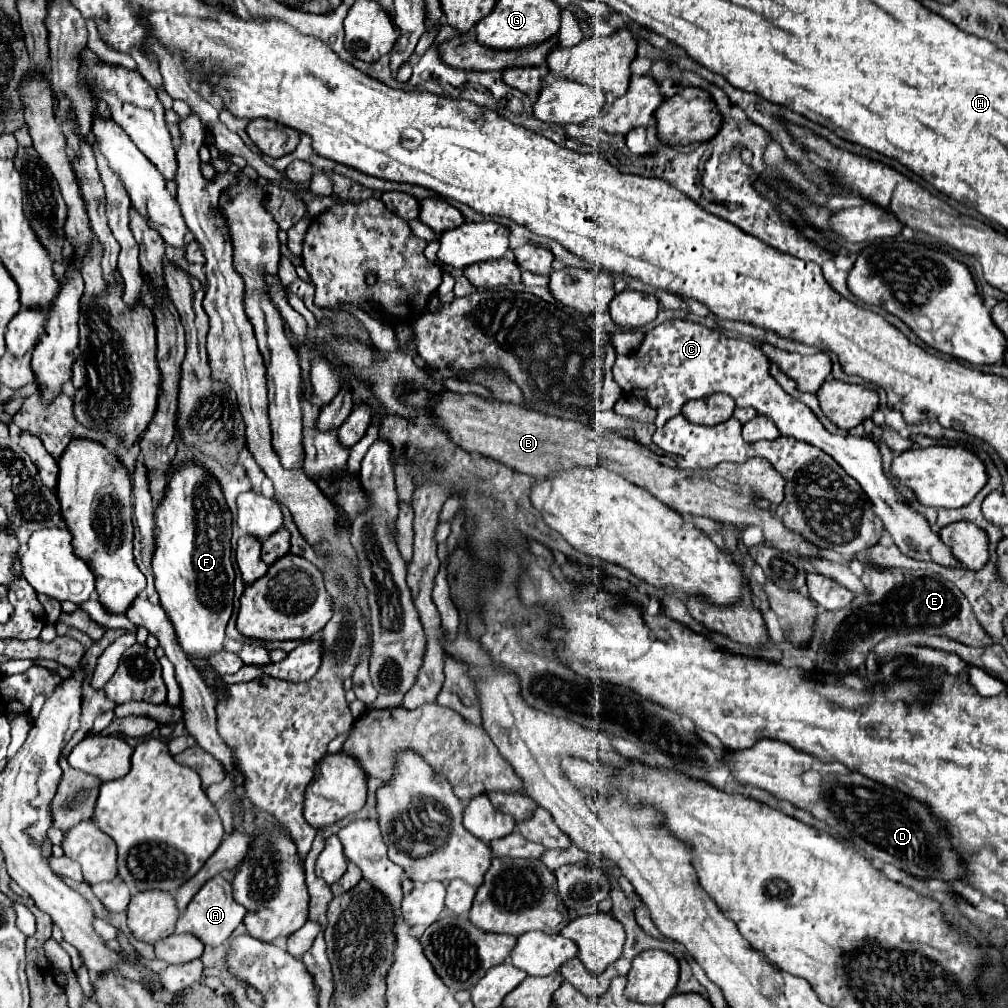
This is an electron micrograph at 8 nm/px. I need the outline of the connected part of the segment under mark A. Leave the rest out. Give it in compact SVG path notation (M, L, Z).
M216 875L210 881L206 881L204 887L194 895L194 899L186 907L184 915L176 923L176 933L192 933L204 945L216 947L216 945L222 945L228 941L232 931L242 923L244 915L246 915L246 909L234 901L230 883L222 875Z

